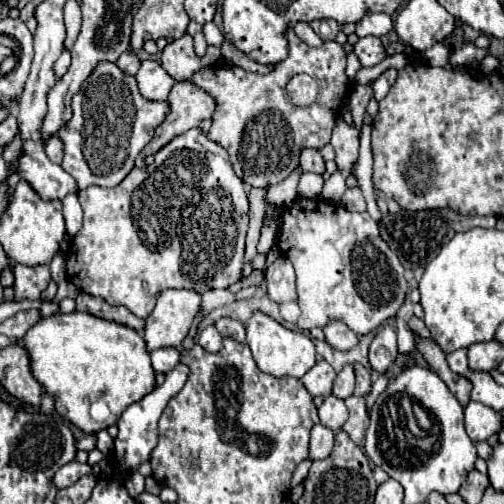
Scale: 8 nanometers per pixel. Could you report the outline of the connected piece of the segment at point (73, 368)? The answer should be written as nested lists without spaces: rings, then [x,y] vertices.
[[[55,313],[41,319],[27,331],[25,349],[31,353],[33,375],[53,395],[57,413],[83,433],[97,433],[115,425],[131,403],[155,389],[155,371],[145,339],[135,329],[89,313]]]

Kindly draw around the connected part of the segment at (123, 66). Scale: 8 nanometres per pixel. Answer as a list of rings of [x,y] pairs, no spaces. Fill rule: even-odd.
[[[125,51],[125,53],[117,59],[117,67],[119,67],[125,75],[135,75],[137,69],[139,69],[139,65],[141,65],[139,57],[137,57],[135,53],[131,53],[131,51]]]

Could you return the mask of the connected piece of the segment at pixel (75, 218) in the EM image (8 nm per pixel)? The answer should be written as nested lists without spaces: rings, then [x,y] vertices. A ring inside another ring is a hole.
[[[69,195],[63,199],[63,215],[65,215],[65,223],[67,223],[67,235],[75,237],[81,229],[81,215],[83,215],[77,195]]]

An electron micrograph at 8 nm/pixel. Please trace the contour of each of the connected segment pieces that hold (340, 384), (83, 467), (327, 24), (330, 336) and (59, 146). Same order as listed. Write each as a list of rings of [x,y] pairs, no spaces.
[[[345,365],[339,373],[337,379],[333,383],[333,395],[337,399],[347,399],[353,395],[353,387],[355,387],[355,373],[351,365]]]
[[[71,461],[69,465],[63,465],[55,477],[53,477],[53,483],[57,485],[57,489],[65,489],[69,485],[73,485],[75,481],[79,481],[83,475],[91,475],[93,469],[89,463],[79,463],[79,461]]]
[[[331,19],[311,21],[309,25],[311,25],[311,29],[313,29],[323,41],[327,41],[327,39],[335,39],[335,35],[341,31],[341,25],[339,25],[337,21],[331,21]]]
[[[337,319],[329,321],[323,331],[325,331],[327,343],[329,343],[333,349],[339,349],[339,351],[349,351],[349,349],[353,349],[353,347],[357,345],[357,341],[359,341],[359,337],[357,337],[343,321],[337,321]]]
[[[53,137],[53,141],[49,141],[49,145],[45,147],[45,153],[47,153],[51,163],[61,165],[61,161],[63,161],[63,141],[59,137]]]

